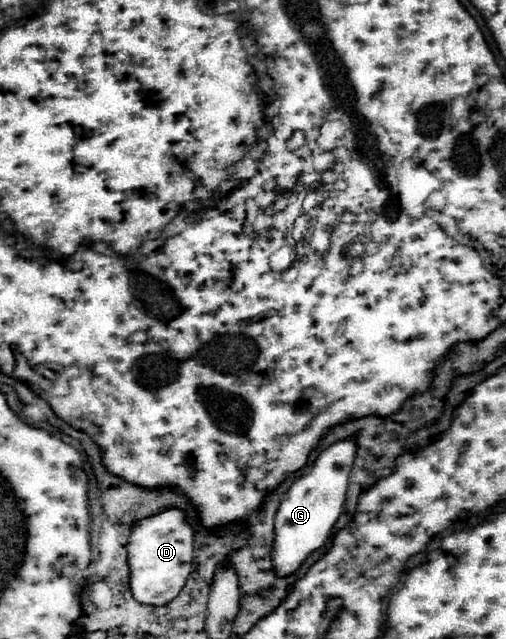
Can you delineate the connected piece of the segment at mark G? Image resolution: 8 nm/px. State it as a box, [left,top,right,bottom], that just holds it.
[272,440,356,576]

